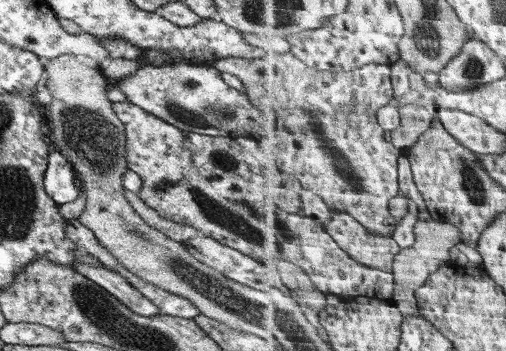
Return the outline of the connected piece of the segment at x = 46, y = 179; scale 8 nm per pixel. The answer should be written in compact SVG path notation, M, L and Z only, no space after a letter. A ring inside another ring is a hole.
M49 138L45 139L45 143L49 149L49 158L46 160L42 176L44 191L58 205L73 202L79 196L79 187L81 186L75 177L73 167L57 152Z

